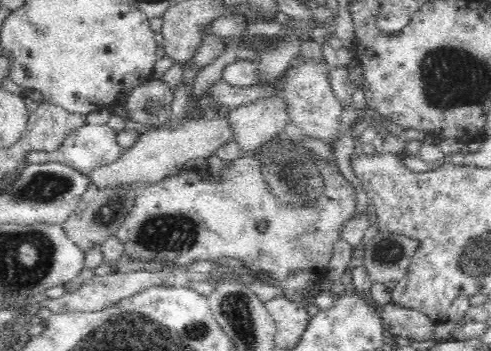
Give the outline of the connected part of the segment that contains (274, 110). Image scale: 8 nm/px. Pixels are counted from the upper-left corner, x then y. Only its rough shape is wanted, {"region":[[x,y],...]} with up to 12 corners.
{"region":[[282,98],[232,108],[232,141],[253,156],[290,123]]}

